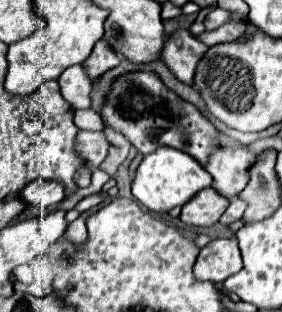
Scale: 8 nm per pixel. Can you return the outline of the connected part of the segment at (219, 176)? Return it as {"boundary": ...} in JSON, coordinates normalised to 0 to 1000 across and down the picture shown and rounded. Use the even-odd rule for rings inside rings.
{"boundary":[[[770,474],[748,494],[734,526],[734,551],[755,564],[755,603],[805,628],[833,635],[883,583],[883,545],[904,526],[911,494],[883,487],[876,474]]]}

